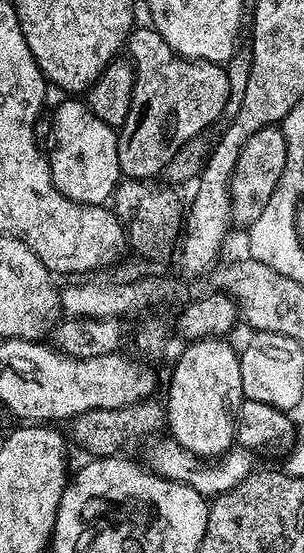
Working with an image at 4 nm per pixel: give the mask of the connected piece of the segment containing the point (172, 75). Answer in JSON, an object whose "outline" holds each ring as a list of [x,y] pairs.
{"outline":[[[151,28],[133,29],[126,54],[136,75],[130,112],[118,127],[118,164],[125,179],[152,180],[159,170],[167,171],[174,155],[185,149],[191,138],[221,120],[230,96],[230,81],[223,65],[181,58]]]}

